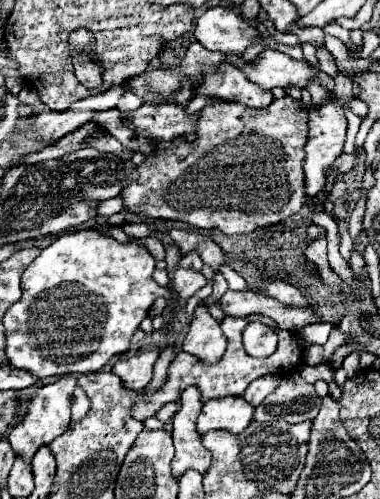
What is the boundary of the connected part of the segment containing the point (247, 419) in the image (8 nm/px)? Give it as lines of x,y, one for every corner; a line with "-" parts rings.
224,396
204,402
198,432
206,434
210,430
230,430
232,434
240,434
252,422
254,408
240,396

